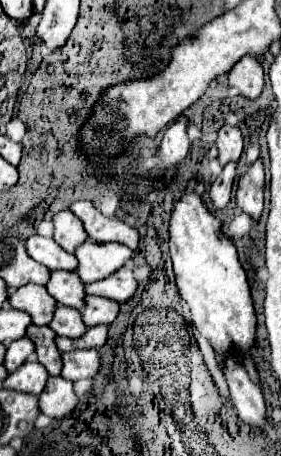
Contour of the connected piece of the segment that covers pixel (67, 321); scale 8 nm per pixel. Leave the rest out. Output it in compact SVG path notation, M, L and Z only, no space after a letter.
M57 306L53 322L49 326L57 336L71 336L71 338L79 338L87 330L85 322L81 322L81 312L73 310L71 306Z

